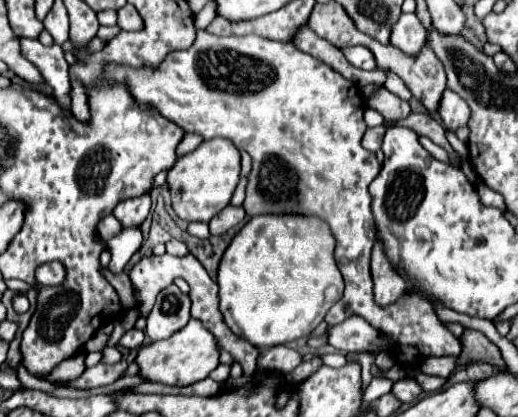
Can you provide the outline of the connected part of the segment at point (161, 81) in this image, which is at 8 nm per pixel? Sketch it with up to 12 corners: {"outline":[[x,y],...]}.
{"outline":[[198,30],[140,104],[252,158],[244,210],[322,218],[344,296],[400,364],[462,352],[430,302],[374,304],[358,86],[294,44]]}

